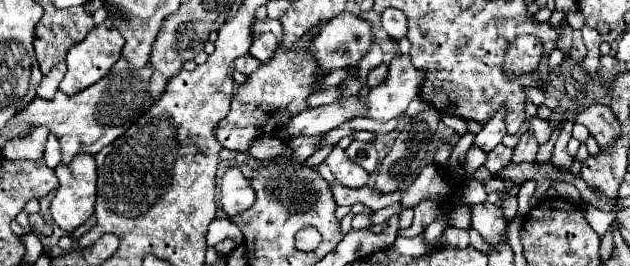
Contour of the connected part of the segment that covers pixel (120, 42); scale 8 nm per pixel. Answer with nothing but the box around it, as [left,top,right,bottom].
[60,19,126,95]

